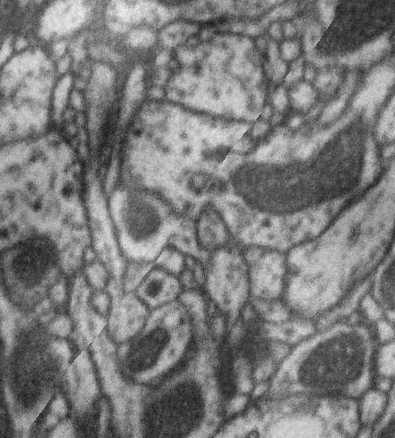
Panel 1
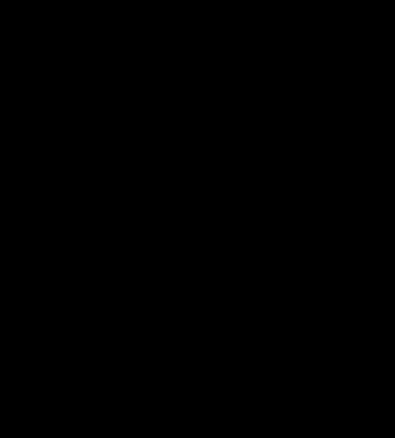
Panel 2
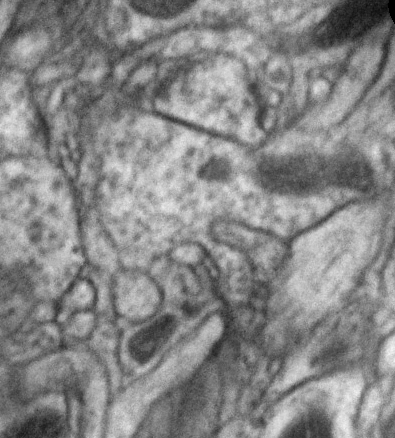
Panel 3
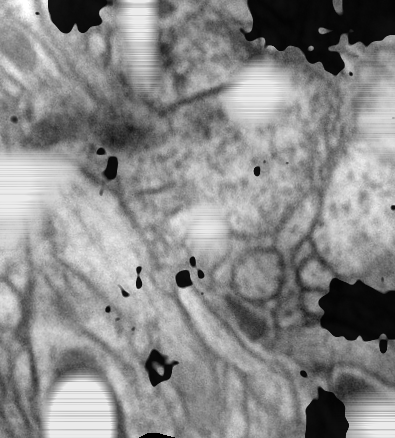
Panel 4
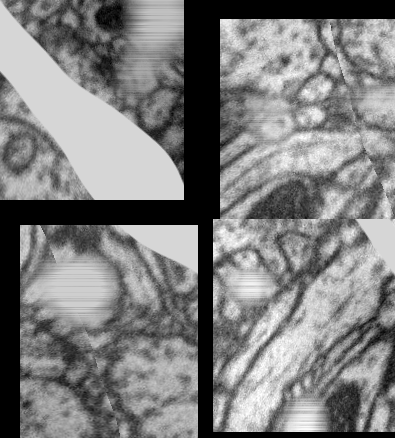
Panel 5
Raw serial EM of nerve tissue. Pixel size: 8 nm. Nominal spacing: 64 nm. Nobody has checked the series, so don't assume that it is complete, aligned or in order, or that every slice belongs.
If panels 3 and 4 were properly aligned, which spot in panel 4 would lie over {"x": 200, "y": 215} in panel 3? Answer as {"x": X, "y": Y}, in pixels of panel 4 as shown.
{"x": 205, "y": 180}

